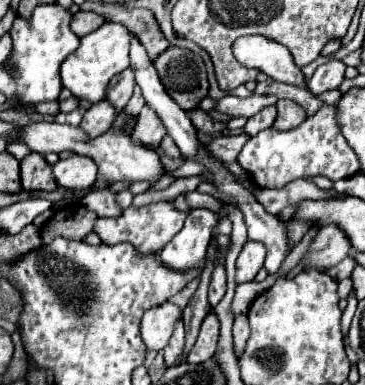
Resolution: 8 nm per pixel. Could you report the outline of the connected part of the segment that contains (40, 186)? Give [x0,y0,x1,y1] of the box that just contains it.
[21,152,55,190]

